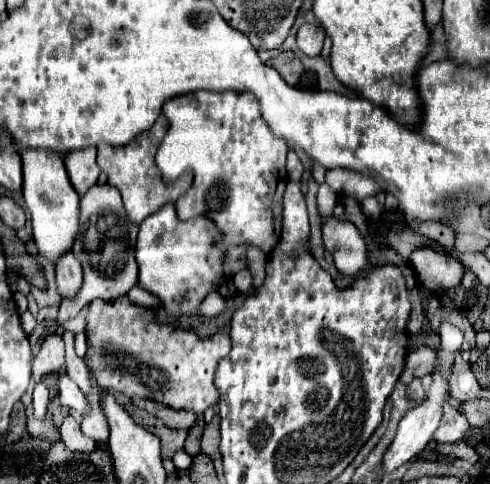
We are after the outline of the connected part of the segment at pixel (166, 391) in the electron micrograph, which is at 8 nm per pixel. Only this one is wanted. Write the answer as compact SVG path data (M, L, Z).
M125 295L113 303L95 299L89 305L85 335L87 335L85 357L91 355L91 359L87 359L87 367L95 371L95 379L101 383L103 389L117 391L127 397L155 399L171 409L177 411L185 409L195 413L203 413L207 407L213 407L219 399L219 391L213 385L213 375L219 359L223 359L223 355L229 355L231 351L231 339L227 333L215 333L211 337L201 339L193 331L183 331L173 323L159 323L151 309L133 305Z

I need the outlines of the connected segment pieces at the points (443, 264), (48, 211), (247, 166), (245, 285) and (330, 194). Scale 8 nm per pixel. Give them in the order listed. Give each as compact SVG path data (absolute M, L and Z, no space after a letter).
M415 249L409 263L421 285L435 293L457 287L465 273L465 267L455 257L433 249Z
M23 151L23 197L25 205L33 217L33 239L39 247L39 255L57 261L71 247L79 223L79 195L67 179L63 159L55 151Z
M193 91L173 97L163 103L163 115L169 119L169 131L161 141L155 161L163 179L175 181L185 169L191 167L195 181L191 189L177 199L177 217L181 221L195 215L205 215L221 229L219 245L229 249L233 245L253 245L263 253L271 253L281 239L281 215L283 215L283 193L287 185L287 151L289 145L277 135L271 135L267 123L259 115L259 101L247 91Z
M241 269L233 275L233 283L239 291L249 291L251 289L251 273L247 269Z
M321 185L319 193L317 193L317 209L321 215L331 215L333 213L333 203L337 201L335 191L329 185Z

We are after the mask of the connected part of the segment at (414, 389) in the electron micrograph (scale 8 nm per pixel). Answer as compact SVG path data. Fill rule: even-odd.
M413 379L407 385L407 397L411 401L423 401L425 399L425 391L423 391L423 385L421 385L421 379Z

